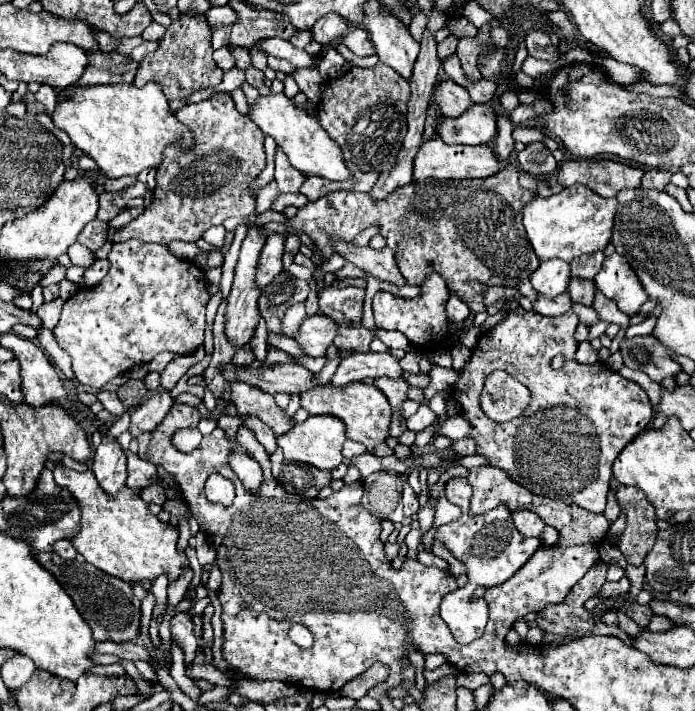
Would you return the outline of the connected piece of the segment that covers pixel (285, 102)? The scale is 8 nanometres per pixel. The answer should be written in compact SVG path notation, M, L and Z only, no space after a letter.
M270 94L270 96L258 96L254 104L250 104L248 116L256 126L276 140L276 144L284 150L290 164L302 172L304 176L322 176L328 180L346 180L350 178L350 170L344 164L342 152L336 146L336 142L326 134L326 130L318 124L314 116L310 116L306 110L298 108L292 100L288 100L284 94Z

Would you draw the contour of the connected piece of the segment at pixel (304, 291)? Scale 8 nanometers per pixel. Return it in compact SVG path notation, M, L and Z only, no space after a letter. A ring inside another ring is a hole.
M282 270L268 286L264 286L260 294L258 310L260 316L266 320L268 330L280 332L280 320L286 308L298 302L306 302L308 292L310 292L308 282L294 278L288 270ZM268 316L274 320L268 320Z

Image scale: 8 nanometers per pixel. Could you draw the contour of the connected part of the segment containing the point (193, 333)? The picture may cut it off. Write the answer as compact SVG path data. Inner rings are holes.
M120 242L114 244L108 260L112 266L106 278L94 288L80 288L66 300L54 330L60 348L72 356L76 380L96 390L114 376L126 374L132 366L150 362L160 352L192 354L204 342L206 304L210 298L204 272L196 264L176 258L162 244ZM168 312L172 314L170 324L166 320Z

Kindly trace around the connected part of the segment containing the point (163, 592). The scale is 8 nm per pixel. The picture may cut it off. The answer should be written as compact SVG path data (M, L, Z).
M160 574L151 587L156 604L164 604L167 601L168 574Z

